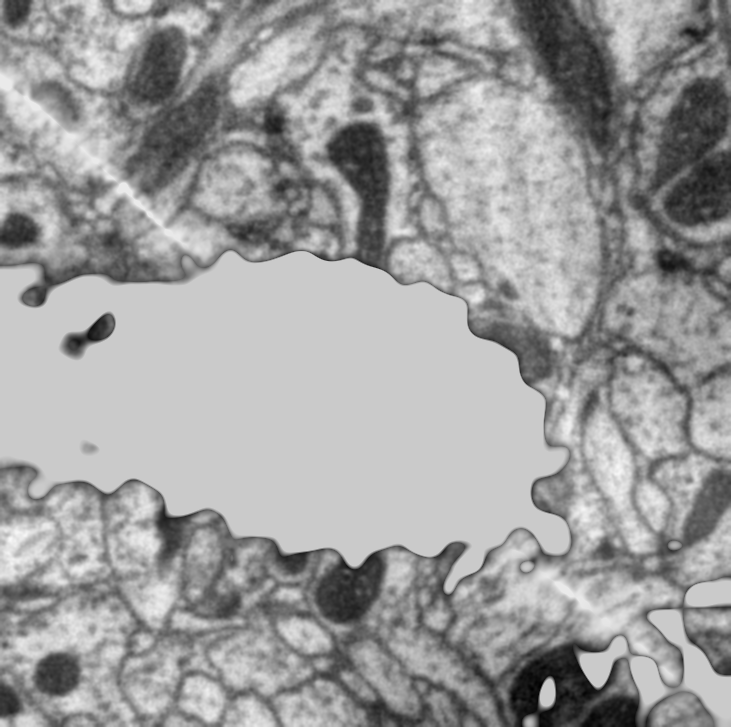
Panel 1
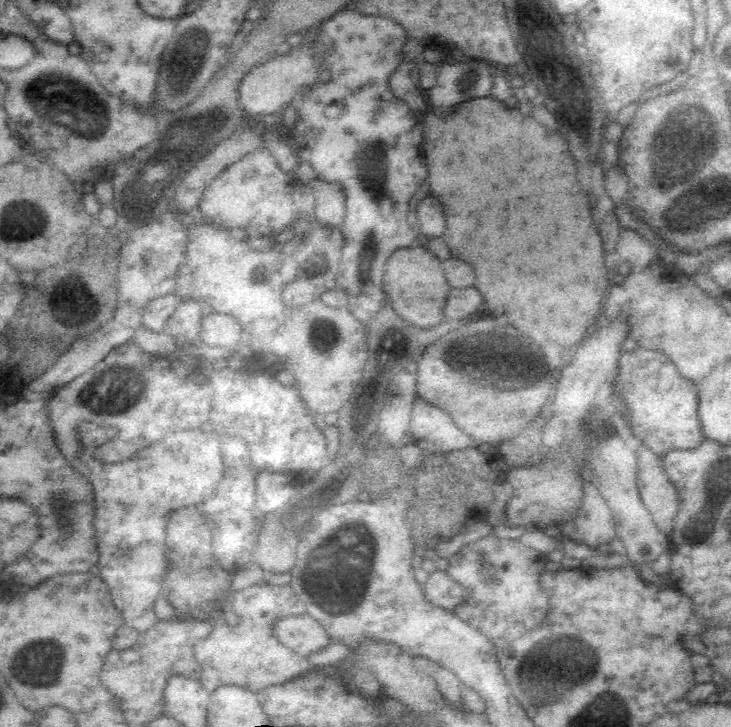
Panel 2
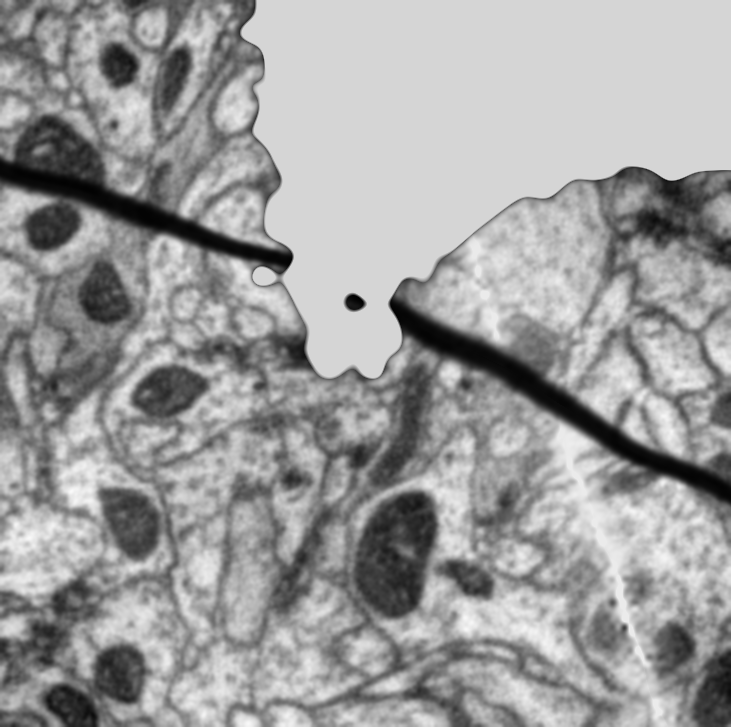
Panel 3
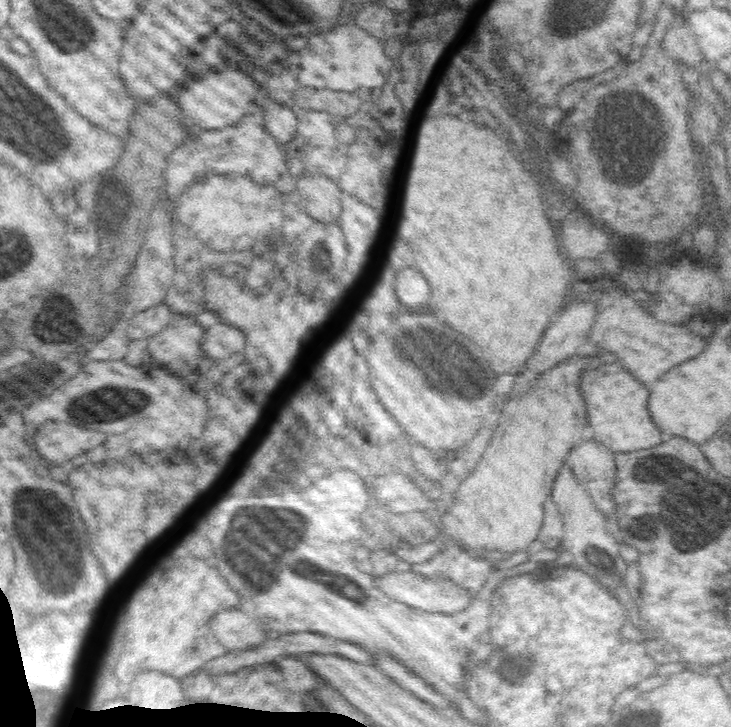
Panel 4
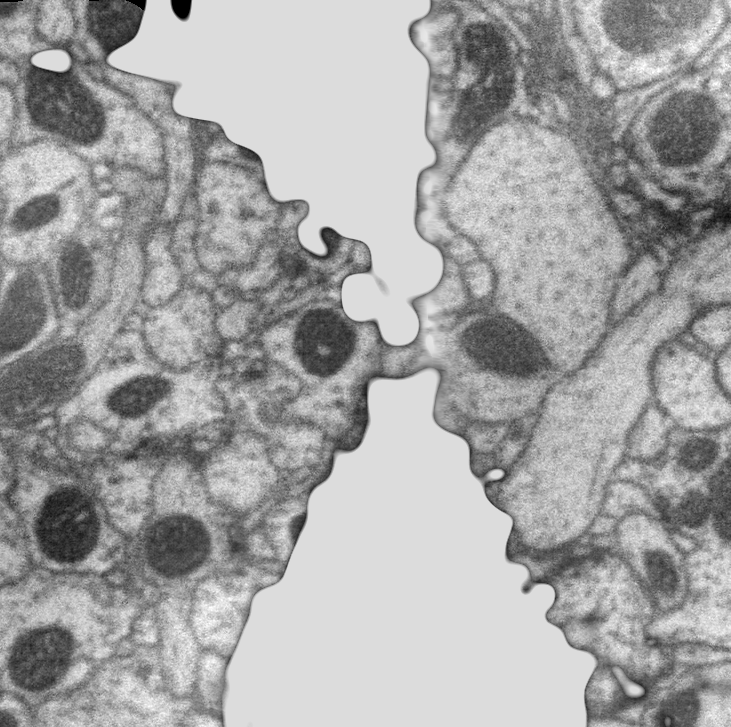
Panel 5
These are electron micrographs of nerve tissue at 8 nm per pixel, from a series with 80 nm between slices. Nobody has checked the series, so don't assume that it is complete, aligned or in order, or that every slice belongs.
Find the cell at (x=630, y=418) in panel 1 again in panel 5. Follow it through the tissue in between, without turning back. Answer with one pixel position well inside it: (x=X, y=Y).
(x=688, y=385)

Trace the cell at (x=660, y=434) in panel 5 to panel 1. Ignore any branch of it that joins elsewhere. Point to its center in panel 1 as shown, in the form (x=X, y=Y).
(x=652, y=500)

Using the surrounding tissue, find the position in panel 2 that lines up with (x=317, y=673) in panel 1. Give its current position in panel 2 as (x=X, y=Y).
(x=308, y=666)

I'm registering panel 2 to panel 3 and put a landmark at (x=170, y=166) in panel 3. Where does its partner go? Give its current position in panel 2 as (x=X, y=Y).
(x=184, y=127)

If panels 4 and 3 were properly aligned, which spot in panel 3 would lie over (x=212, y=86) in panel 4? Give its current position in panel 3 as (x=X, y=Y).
(x=229, y=89)

